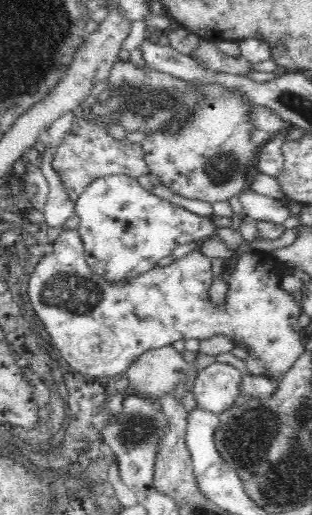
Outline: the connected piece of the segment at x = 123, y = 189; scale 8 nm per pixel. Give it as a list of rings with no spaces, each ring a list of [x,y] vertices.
[[[109,175],[89,183],[76,199],[75,214],[81,220],[76,230],[84,245],[87,265],[109,284],[129,282],[153,270],[159,259],[169,257],[179,245],[202,242],[217,229],[211,217],[195,215],[146,191],[137,178],[129,175]]]

